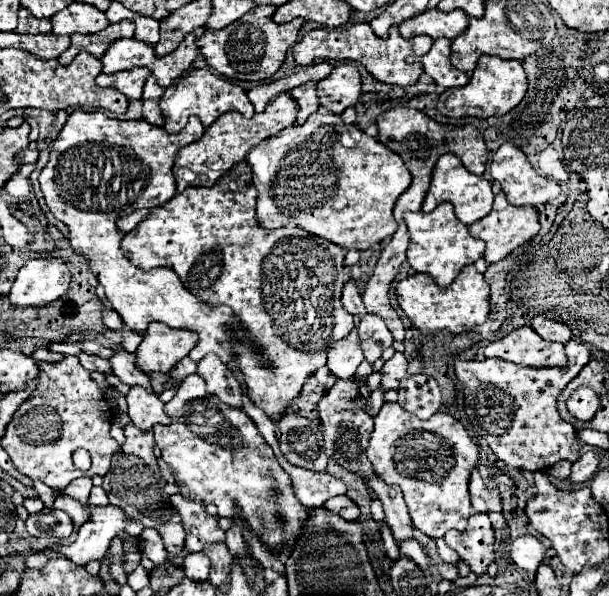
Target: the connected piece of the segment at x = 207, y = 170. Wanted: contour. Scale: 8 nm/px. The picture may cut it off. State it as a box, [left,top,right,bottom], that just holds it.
[173,93,297,191]

